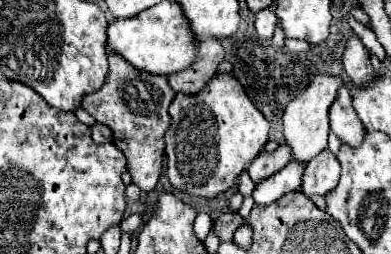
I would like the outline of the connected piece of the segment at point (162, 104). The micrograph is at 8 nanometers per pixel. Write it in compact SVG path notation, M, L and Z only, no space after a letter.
M109 53L109 73L103 87L95 93L83 97L81 107L95 117L99 123L107 125L113 131L113 143L123 151L127 159L127 169L133 177L133 183L143 191L151 191L157 185L157 179L163 171L163 153L165 141L163 135L171 125L167 113L175 91L169 87L167 75L153 75L141 69L135 69L117 53Z

